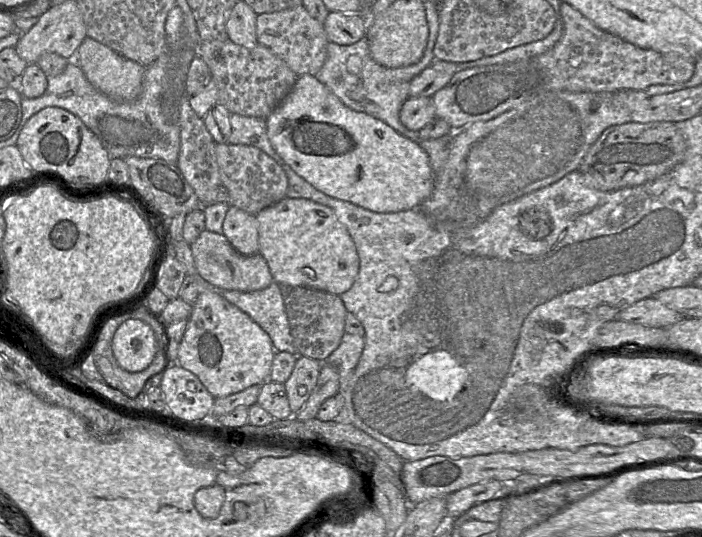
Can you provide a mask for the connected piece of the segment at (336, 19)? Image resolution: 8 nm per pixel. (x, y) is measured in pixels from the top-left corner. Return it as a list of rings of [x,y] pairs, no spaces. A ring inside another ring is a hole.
[[[330,11],[323,25],[329,42],[339,45],[355,44],[367,32],[367,21],[361,13]]]

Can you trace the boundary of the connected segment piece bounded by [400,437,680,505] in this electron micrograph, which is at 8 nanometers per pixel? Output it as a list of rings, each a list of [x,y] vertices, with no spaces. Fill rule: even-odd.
[[[646,437],[644,440],[624,446],[596,444],[576,451],[545,448],[519,453],[478,455],[464,458],[443,456],[429,457],[419,461],[404,462],[400,478],[410,505],[433,498],[446,497],[472,485],[493,480],[508,480],[525,474],[548,475],[557,479],[574,479],[591,474],[604,474],[640,460],[669,457],[680,453],[670,439]]]

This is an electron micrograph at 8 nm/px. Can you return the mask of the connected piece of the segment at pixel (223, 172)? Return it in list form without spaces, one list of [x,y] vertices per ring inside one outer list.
[[[216,144],[221,182],[229,192],[229,204],[252,215],[286,198],[288,177],[282,167],[262,150],[247,145]]]

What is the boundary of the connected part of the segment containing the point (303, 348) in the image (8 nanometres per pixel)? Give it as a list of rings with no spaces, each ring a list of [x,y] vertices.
[[[280,285],[296,355],[326,361],[339,347],[345,331],[347,309],[338,295],[307,287]]]

